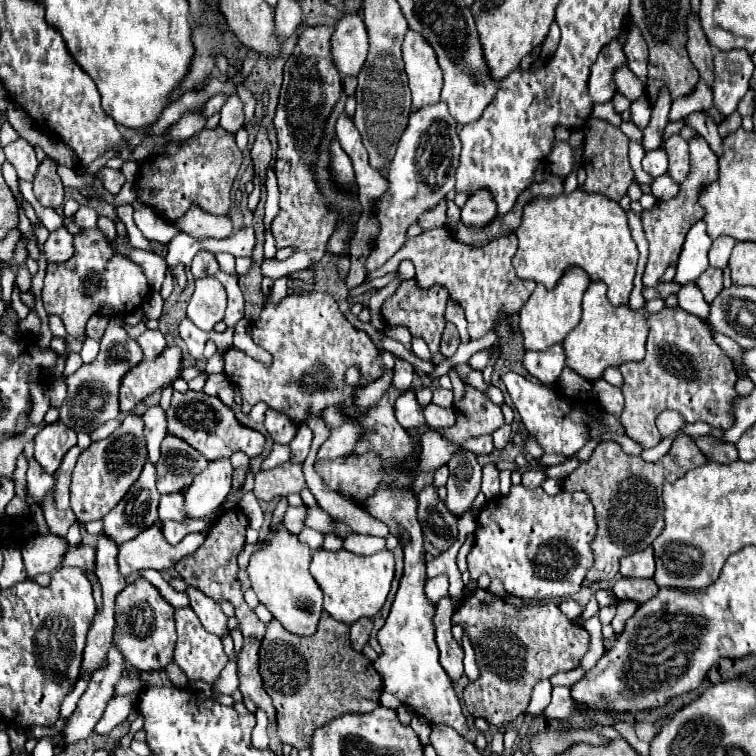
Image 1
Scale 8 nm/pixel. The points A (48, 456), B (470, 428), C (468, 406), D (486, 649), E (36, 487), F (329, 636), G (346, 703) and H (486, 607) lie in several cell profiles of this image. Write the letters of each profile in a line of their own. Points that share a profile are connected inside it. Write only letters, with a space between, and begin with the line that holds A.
A
B C
D H
E
F G

